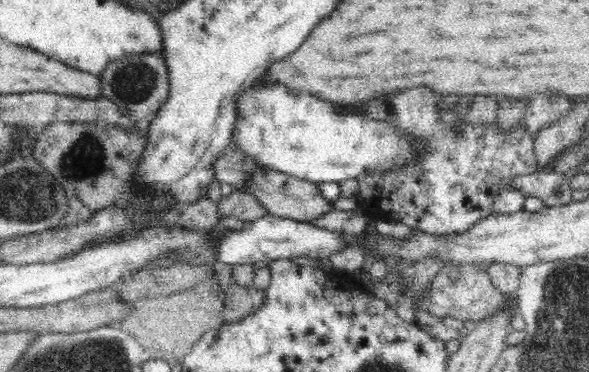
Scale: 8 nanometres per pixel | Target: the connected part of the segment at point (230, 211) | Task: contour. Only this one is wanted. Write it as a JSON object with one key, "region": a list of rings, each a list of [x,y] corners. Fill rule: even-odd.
{"region":[[[233,189],[228,196],[223,195],[217,205],[218,216],[234,216],[244,222],[251,222],[268,214],[259,201],[242,189]]]}

